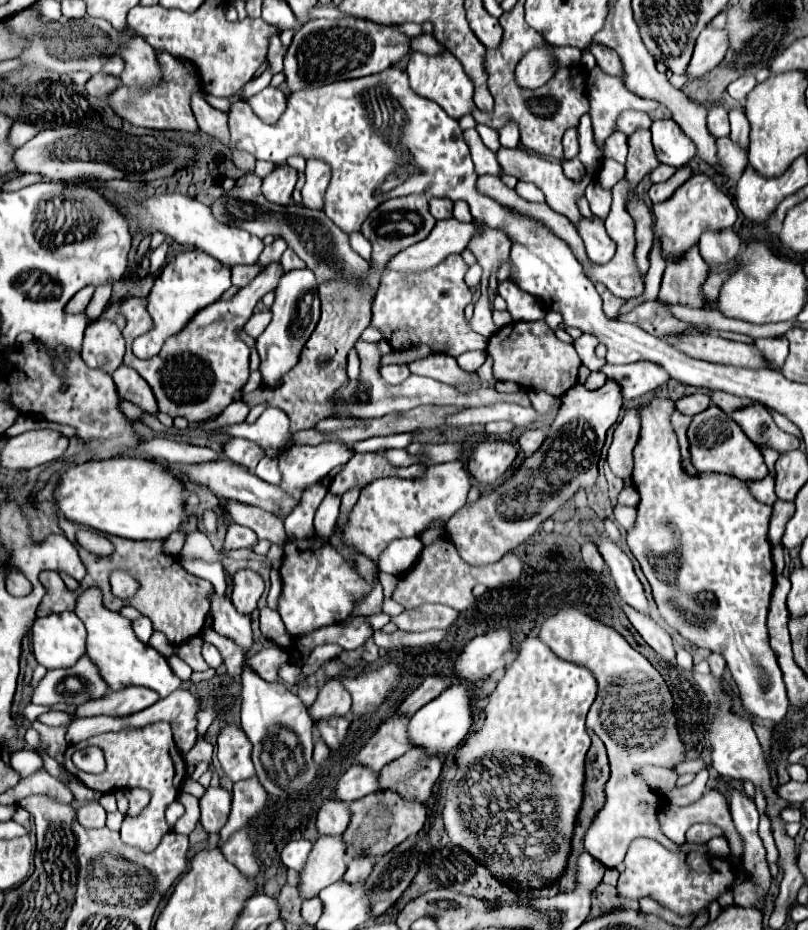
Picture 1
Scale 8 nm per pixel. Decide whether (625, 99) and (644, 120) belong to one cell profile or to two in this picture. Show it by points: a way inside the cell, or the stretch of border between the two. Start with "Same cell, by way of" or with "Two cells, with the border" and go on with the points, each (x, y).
Two cells, with the border (617, 130), (615, 122), (618, 120), (618, 117), (624, 111), (643, 111), (644, 113), (650, 115)

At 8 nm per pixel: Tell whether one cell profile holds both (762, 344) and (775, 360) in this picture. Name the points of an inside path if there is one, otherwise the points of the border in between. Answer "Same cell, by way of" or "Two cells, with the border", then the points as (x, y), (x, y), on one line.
Same cell, by way of (769, 351)

